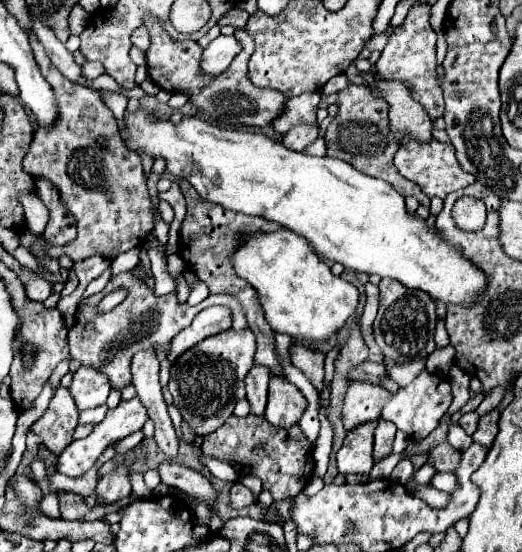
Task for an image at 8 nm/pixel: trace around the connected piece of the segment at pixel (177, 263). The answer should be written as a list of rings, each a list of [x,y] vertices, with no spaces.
[[[175,253],[175,255],[169,255],[167,261],[169,261],[169,273],[171,273],[171,277],[177,281],[177,275],[181,275],[181,273],[185,271],[185,263],[181,261],[181,257],[179,257],[177,253]]]

